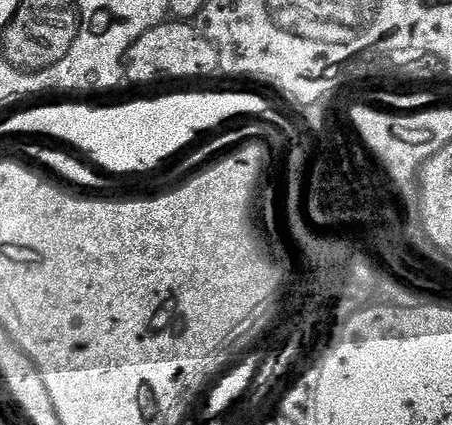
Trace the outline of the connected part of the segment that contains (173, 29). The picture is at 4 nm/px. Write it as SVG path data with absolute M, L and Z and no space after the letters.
M167 21L148 29L144 37L131 45L124 64L125 78L134 83L154 83L157 79L198 79L218 70L216 49L197 26L186 21Z

